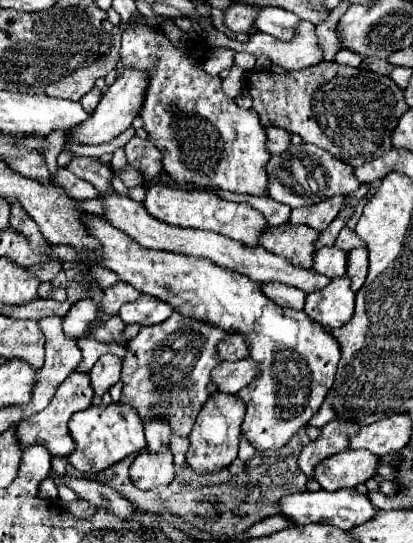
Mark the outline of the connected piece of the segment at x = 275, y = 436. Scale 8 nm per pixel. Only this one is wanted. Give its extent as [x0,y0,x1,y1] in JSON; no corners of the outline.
[50,215,340,451]

